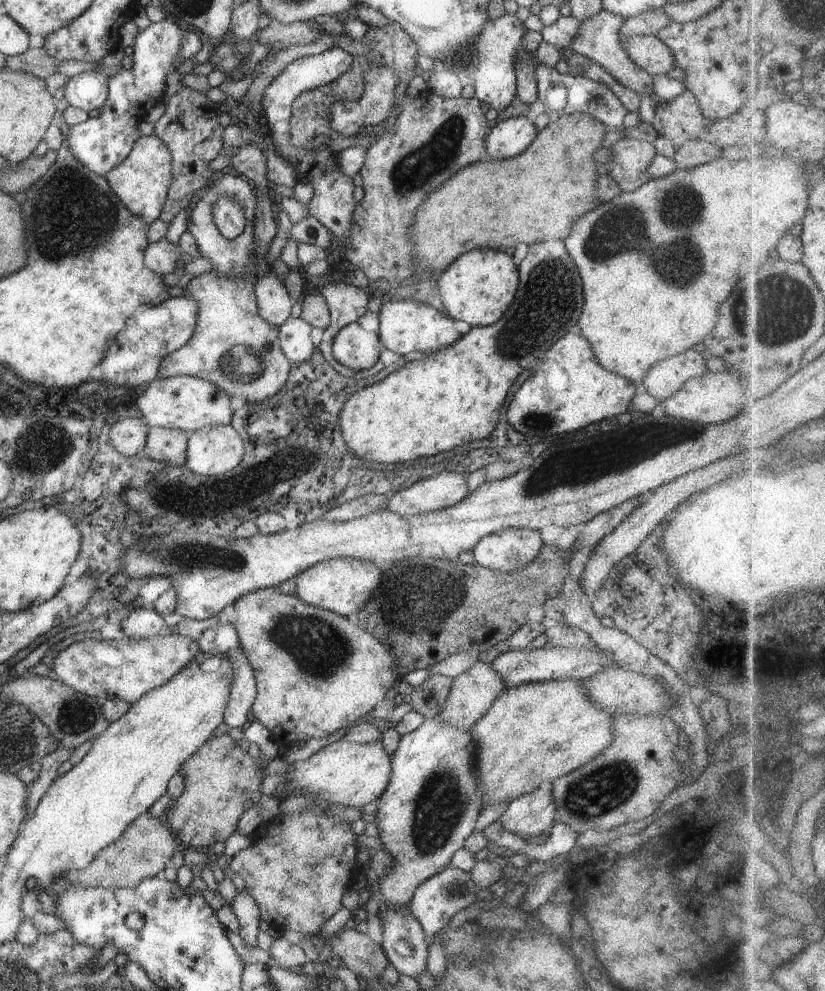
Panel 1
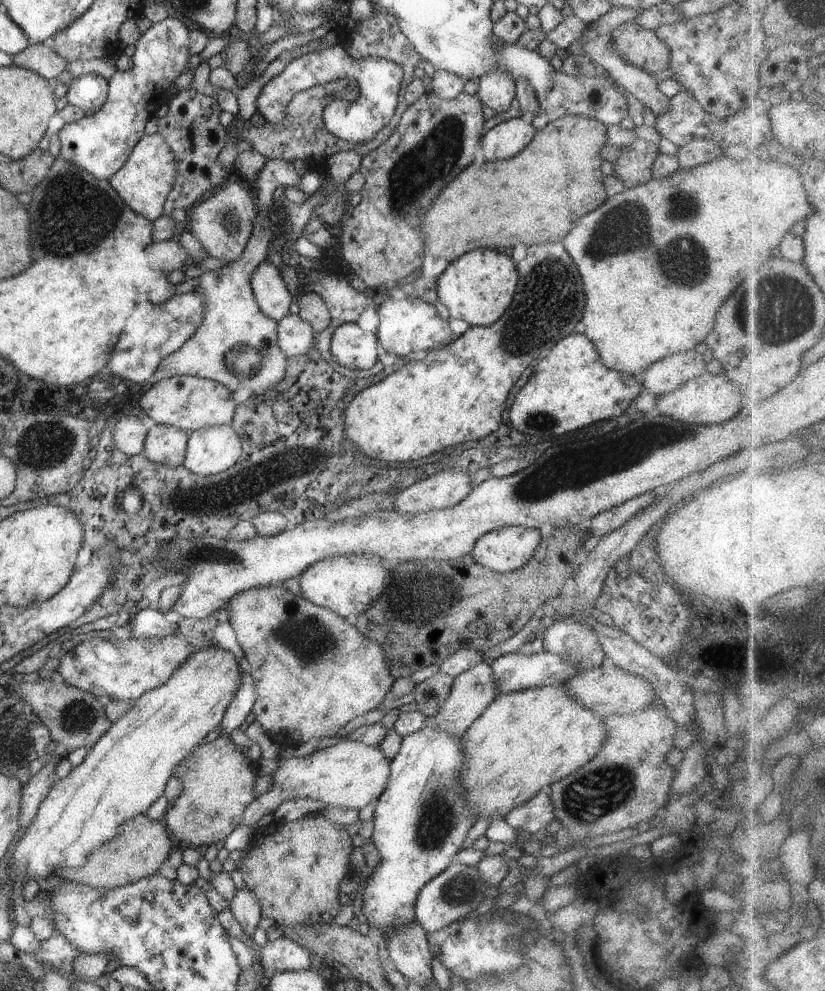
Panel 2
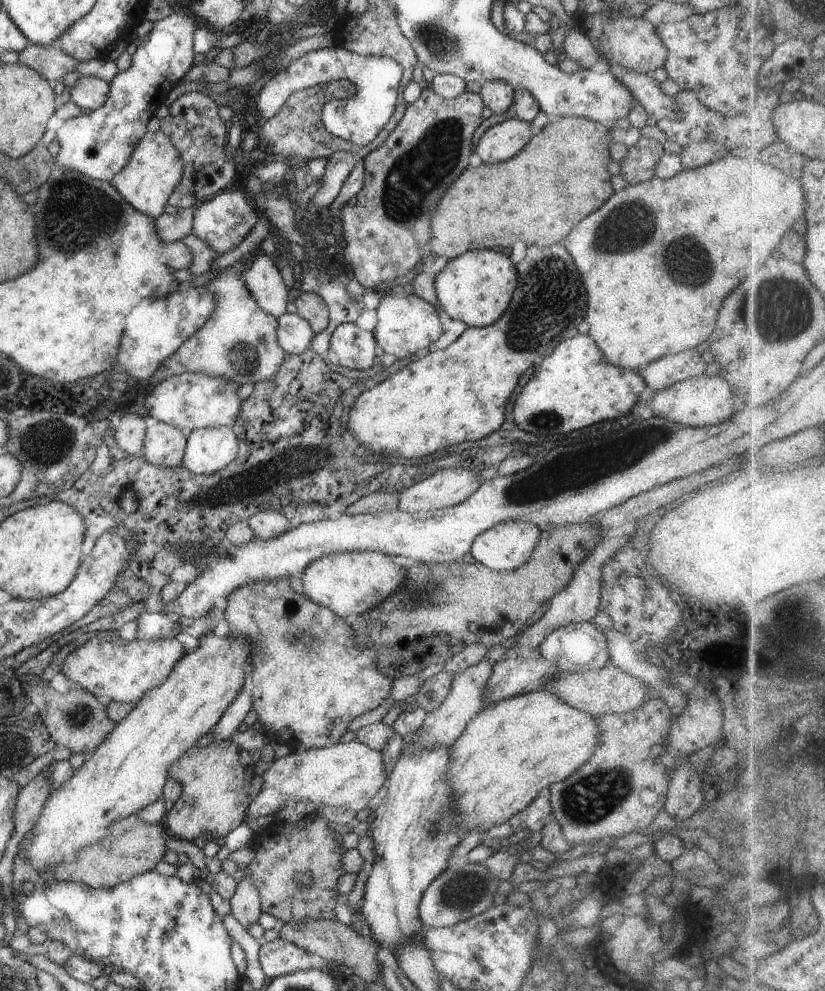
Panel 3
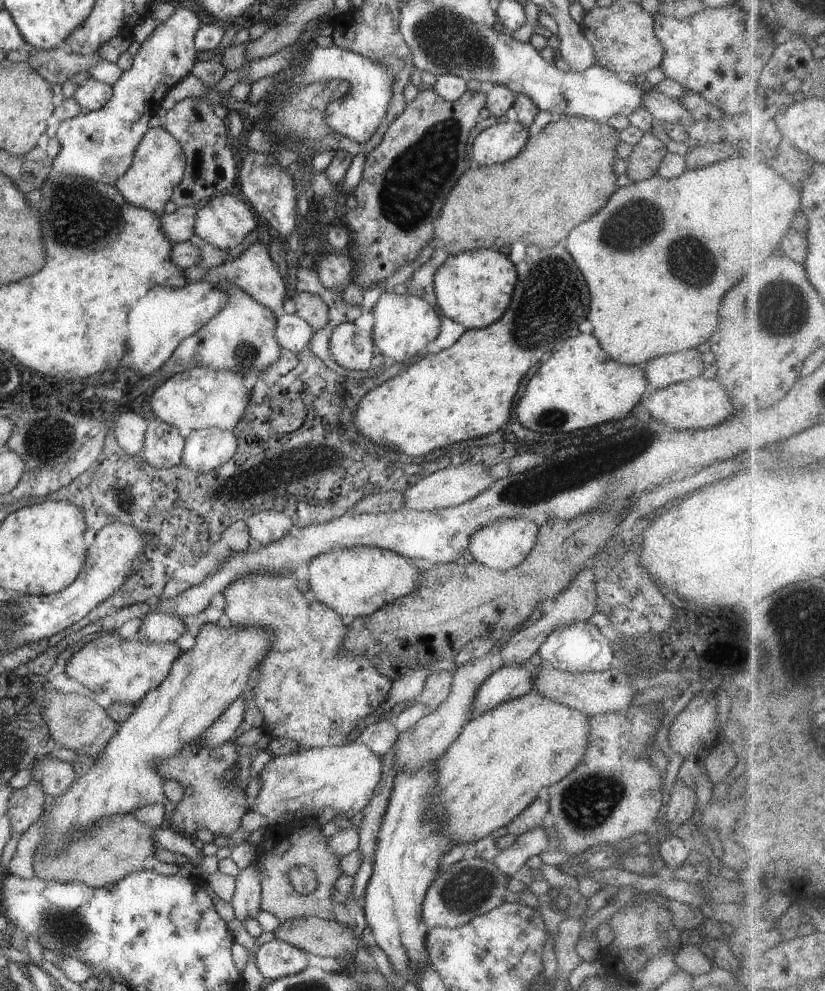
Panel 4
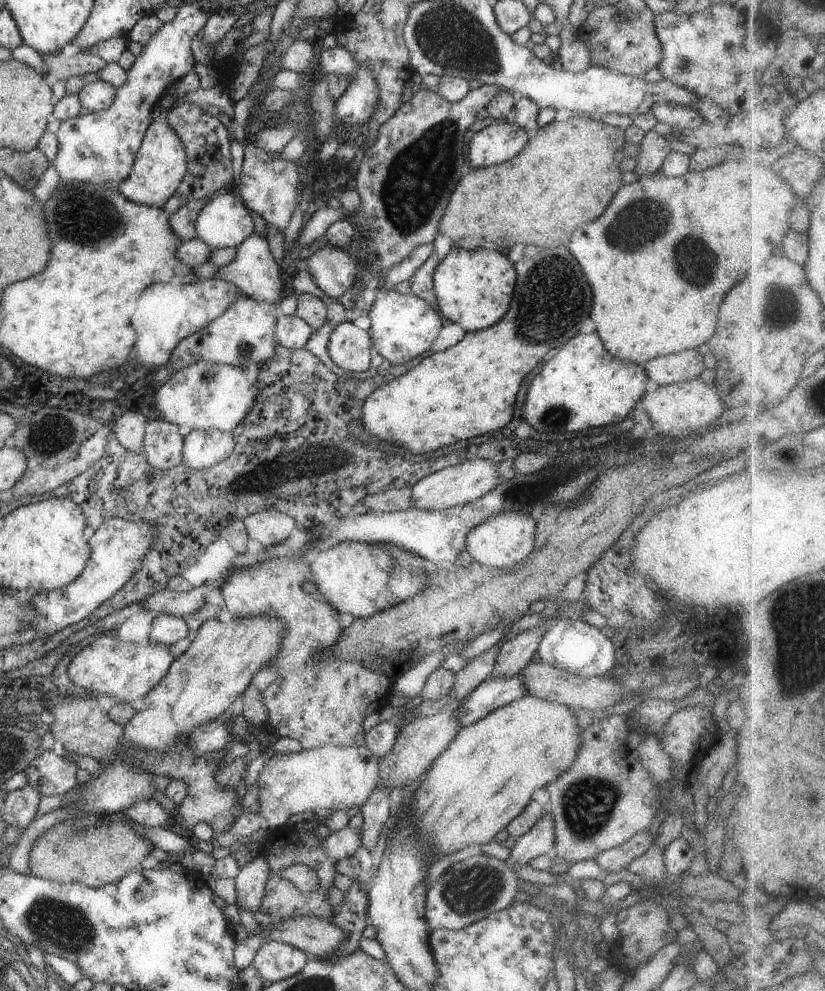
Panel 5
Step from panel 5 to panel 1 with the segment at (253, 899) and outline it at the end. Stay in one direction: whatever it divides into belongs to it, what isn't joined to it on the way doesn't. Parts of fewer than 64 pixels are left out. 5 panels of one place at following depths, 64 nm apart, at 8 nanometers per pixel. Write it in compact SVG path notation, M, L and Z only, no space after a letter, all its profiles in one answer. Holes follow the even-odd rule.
M245 890L234 898L231 906L236 918L240 921L238 935L244 940L244 944L248 944L250 948L257 947L261 916L256 902Z

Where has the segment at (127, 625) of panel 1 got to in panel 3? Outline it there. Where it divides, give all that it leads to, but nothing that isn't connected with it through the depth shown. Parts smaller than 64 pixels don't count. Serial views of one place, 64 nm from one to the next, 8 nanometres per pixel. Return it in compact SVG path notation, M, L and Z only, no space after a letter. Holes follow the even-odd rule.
M166 610L160 613L142 612L137 624L137 639L159 640L176 638L180 634L180 624L168 618Z

